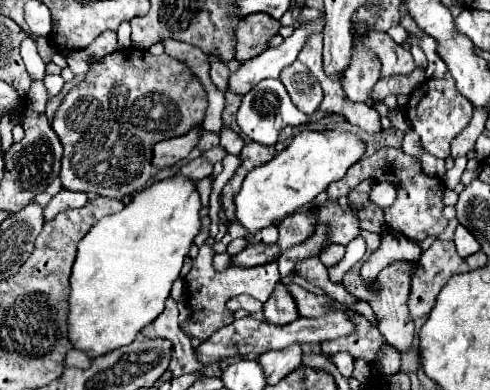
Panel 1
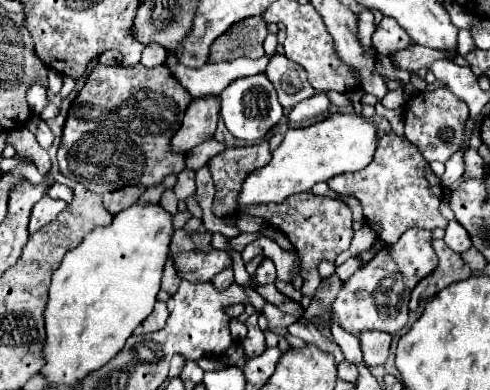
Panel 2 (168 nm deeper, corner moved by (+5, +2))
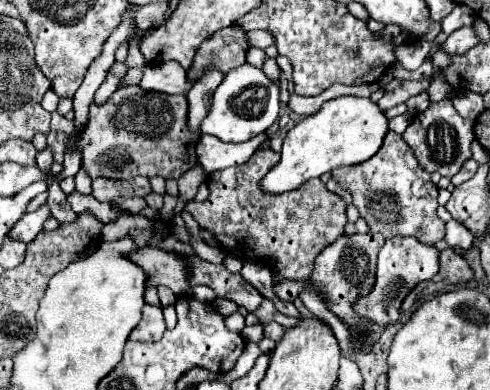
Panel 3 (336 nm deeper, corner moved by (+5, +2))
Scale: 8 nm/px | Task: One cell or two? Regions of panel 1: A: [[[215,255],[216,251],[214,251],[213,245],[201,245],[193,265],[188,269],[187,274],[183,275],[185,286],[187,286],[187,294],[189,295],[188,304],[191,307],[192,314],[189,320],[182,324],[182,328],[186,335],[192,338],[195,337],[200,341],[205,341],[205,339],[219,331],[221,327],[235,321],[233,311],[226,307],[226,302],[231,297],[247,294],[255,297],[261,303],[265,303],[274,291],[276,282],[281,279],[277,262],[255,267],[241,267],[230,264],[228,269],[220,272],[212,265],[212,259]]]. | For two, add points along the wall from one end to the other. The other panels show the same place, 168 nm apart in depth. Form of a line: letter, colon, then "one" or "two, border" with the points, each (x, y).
A: one

